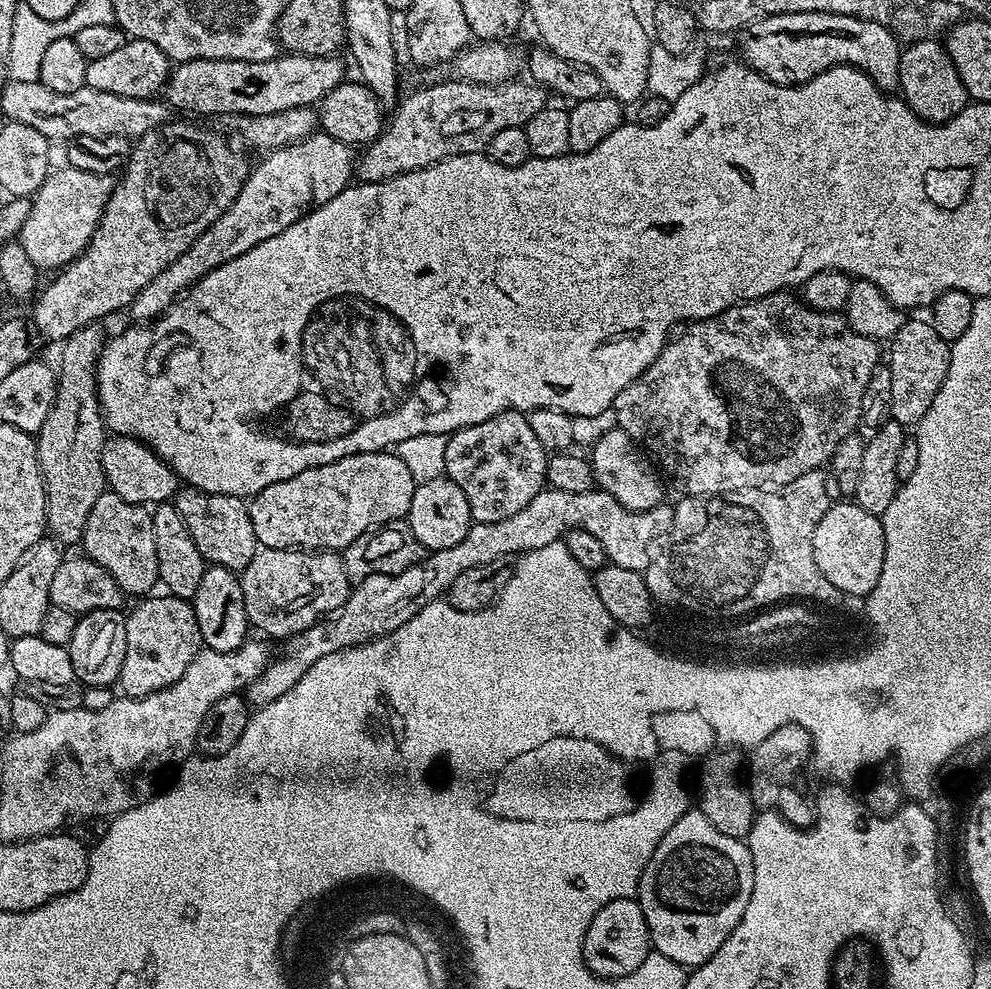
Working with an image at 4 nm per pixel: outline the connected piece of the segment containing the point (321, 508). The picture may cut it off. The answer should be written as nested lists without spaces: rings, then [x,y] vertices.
[[[395,451],[356,452],[353,456],[302,470],[294,474],[294,478],[274,482],[274,486],[266,486],[266,490],[251,497],[248,513],[254,522],[257,545],[295,550],[343,550],[358,537],[399,521],[396,520],[399,516],[400,519],[407,517],[417,483],[406,462],[402,462]]]

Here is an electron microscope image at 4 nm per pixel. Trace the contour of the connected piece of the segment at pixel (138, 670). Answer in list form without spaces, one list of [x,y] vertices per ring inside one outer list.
[[[171,594],[156,595],[141,599],[137,603],[141,604],[132,613],[129,611],[124,621],[126,658],[122,662],[118,688],[128,698],[149,696],[178,682],[178,678],[186,674],[186,666],[202,651],[196,611],[191,603]]]

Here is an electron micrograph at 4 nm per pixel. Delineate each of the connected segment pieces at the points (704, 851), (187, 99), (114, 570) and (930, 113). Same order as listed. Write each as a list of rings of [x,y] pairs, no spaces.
[[[685,811],[684,816],[678,818],[678,822],[674,822],[674,826],[670,826],[670,830],[660,839],[650,862],[646,862],[644,873],[640,875],[638,899],[646,918],[651,947],[655,951],[657,948],[664,960],[672,960],[681,966],[704,964],[715,954],[718,946],[726,942],[734,926],[740,924],[753,886],[754,866],[747,843],[718,834],[718,830],[706,822],[700,811]]]
[[[277,54],[272,60],[185,60],[169,71],[163,85],[163,99],[173,109],[193,112],[196,116],[265,116],[278,114],[282,110],[315,105],[325,93],[334,90],[349,79],[349,65],[339,60],[339,55],[301,56]]]
[[[105,490],[86,518],[82,548],[85,548],[83,551],[89,559],[110,572],[124,594],[133,592],[136,598],[140,598],[151,593],[155,589],[152,587],[157,587],[158,558],[154,546],[154,526],[152,513],[145,505],[131,504],[118,498],[118,494]]]
[[[929,38],[909,43],[900,54],[898,78],[899,91],[904,91],[904,103],[928,124],[945,124],[947,120],[953,120],[970,103],[966,86],[954,62],[948,57],[947,47],[939,39]]]

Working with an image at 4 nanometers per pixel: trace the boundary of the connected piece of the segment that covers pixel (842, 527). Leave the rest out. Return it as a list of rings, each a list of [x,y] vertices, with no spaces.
[[[836,502],[826,510],[822,522],[818,522],[818,530],[814,530],[814,562],[818,562],[818,570],[845,597],[867,597],[874,590],[878,582],[878,574],[882,574],[882,562],[884,561],[884,526],[881,517],[862,510],[854,502]]]

